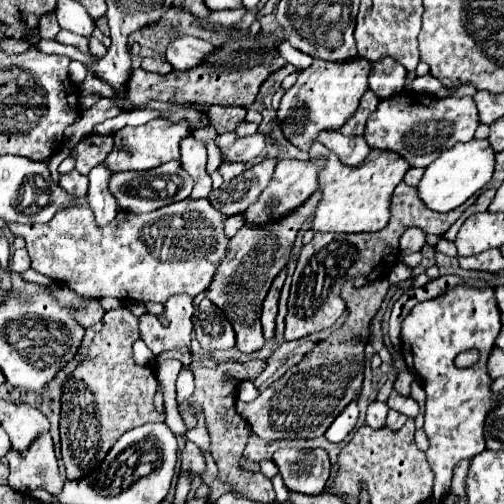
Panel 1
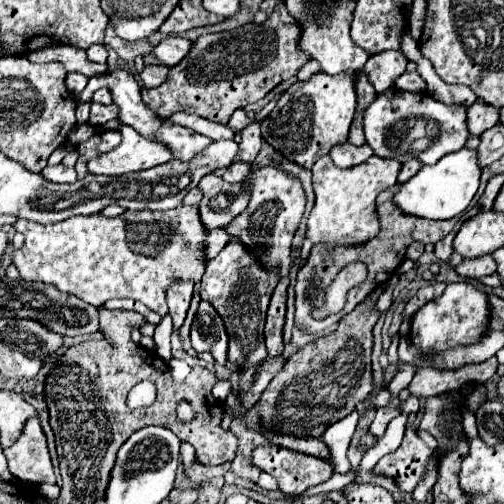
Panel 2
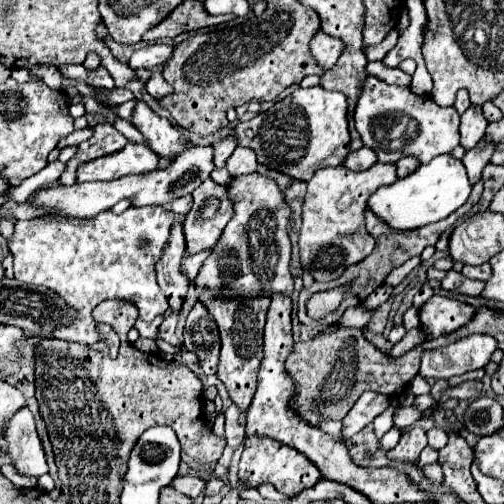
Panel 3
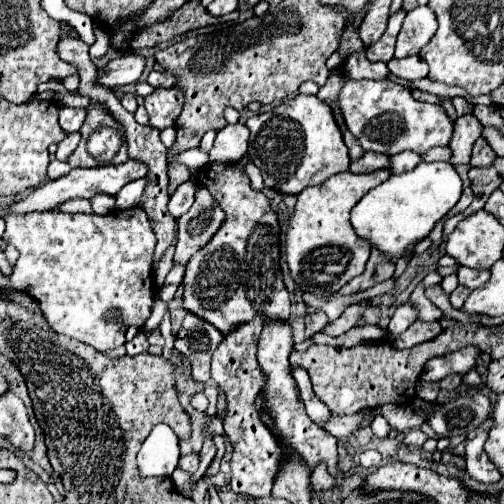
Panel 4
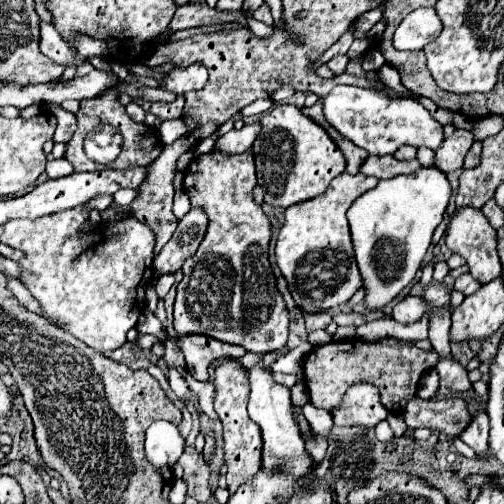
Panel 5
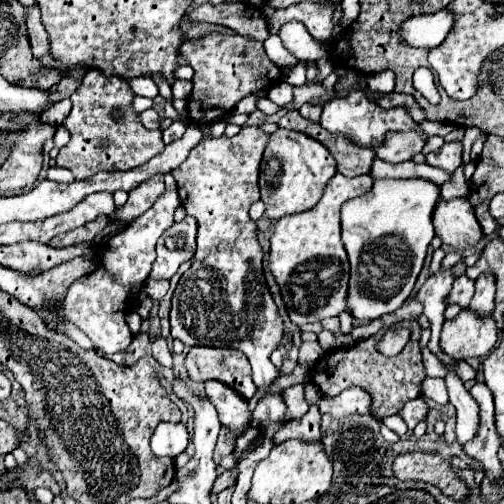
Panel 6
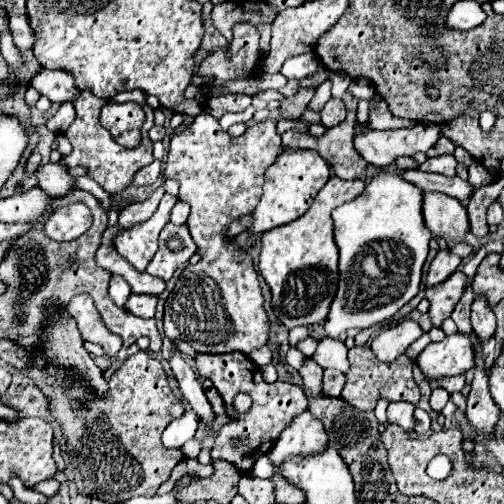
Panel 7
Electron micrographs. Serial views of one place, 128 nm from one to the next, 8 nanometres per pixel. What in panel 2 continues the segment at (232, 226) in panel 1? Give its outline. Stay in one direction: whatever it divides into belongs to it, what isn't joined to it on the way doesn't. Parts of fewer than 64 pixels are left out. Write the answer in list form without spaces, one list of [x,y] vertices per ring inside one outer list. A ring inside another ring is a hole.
[[[216,228],[216,232],[210,232],[204,240],[206,260],[212,260],[226,244],[228,244],[228,236],[224,236],[224,228]]]

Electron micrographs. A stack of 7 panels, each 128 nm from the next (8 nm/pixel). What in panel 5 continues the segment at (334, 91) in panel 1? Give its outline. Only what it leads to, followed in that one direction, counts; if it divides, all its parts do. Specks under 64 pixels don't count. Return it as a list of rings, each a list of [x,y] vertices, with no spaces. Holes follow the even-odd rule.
[[[280,104],[260,118],[262,132],[258,134],[252,150],[256,158],[258,184],[264,188],[264,202],[278,208],[288,208],[298,202],[312,200],[320,196],[332,178],[344,172],[346,160],[338,146],[332,144],[330,136],[306,120],[304,114],[292,104]]]

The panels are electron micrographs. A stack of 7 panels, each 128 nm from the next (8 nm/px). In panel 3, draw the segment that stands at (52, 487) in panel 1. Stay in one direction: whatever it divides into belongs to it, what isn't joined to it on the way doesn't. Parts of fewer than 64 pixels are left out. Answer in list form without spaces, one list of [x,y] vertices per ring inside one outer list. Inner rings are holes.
[[[28,406],[20,408],[4,426],[4,440],[8,442],[8,454],[20,474],[42,476],[48,472],[42,442],[36,434],[34,418]]]

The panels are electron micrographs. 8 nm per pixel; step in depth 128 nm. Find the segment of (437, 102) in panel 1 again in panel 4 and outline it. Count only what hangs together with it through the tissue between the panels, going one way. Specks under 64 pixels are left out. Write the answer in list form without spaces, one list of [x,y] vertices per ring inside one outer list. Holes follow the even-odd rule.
[[[348,80],[338,94],[338,108],[348,130],[358,138],[366,152],[394,156],[412,150],[424,154],[434,146],[446,146],[452,138],[454,124],[448,120],[442,106],[418,102],[408,88],[388,80]]]

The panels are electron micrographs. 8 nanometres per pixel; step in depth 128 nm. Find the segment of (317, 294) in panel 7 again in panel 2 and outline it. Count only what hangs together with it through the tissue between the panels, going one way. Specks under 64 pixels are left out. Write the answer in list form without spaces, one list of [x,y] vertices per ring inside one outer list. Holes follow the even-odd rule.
[[[322,156],[312,168],[312,186],[316,194],[316,204],[308,216],[306,238],[316,244],[326,246],[360,246],[372,240],[380,226],[376,218],[376,196],[396,184],[400,172],[398,160],[384,160],[378,156],[368,158],[368,162],[342,170],[334,166],[330,156]]]

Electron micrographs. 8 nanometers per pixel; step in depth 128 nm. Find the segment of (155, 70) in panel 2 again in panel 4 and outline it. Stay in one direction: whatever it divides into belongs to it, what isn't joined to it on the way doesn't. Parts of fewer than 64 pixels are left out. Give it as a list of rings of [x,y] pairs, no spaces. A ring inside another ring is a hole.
[[[156,88],[150,96],[144,98],[144,106],[150,116],[150,126],[162,130],[174,126],[184,106],[184,94],[180,88],[172,88],[172,90]]]

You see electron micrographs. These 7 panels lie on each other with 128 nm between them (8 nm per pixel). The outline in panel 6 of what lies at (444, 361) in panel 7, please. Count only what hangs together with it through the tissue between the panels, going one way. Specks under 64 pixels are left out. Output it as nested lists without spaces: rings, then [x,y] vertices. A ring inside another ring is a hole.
[[[460,310],[452,322],[444,322],[440,334],[440,350],[452,360],[468,360],[486,356],[498,340],[496,322],[480,320],[470,310]]]

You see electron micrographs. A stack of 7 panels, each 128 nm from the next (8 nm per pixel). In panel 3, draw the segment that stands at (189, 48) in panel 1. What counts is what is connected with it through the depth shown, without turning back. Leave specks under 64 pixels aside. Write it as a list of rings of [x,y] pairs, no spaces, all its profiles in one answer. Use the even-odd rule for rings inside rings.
[[[148,44],[146,48],[136,50],[126,64],[132,70],[140,70],[140,68],[152,70],[154,66],[164,64],[170,54],[172,54],[172,46],[166,46],[166,44]]]

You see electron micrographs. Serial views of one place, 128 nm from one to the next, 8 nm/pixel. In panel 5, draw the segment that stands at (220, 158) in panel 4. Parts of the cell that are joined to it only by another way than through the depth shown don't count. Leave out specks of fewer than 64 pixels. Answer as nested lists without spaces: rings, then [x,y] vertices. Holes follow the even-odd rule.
[[[254,122],[250,126],[244,126],[242,130],[226,132],[216,142],[216,148],[226,152],[226,154],[242,154],[242,152],[246,152],[252,146],[252,142],[256,140],[258,134],[260,134],[260,122]]]

